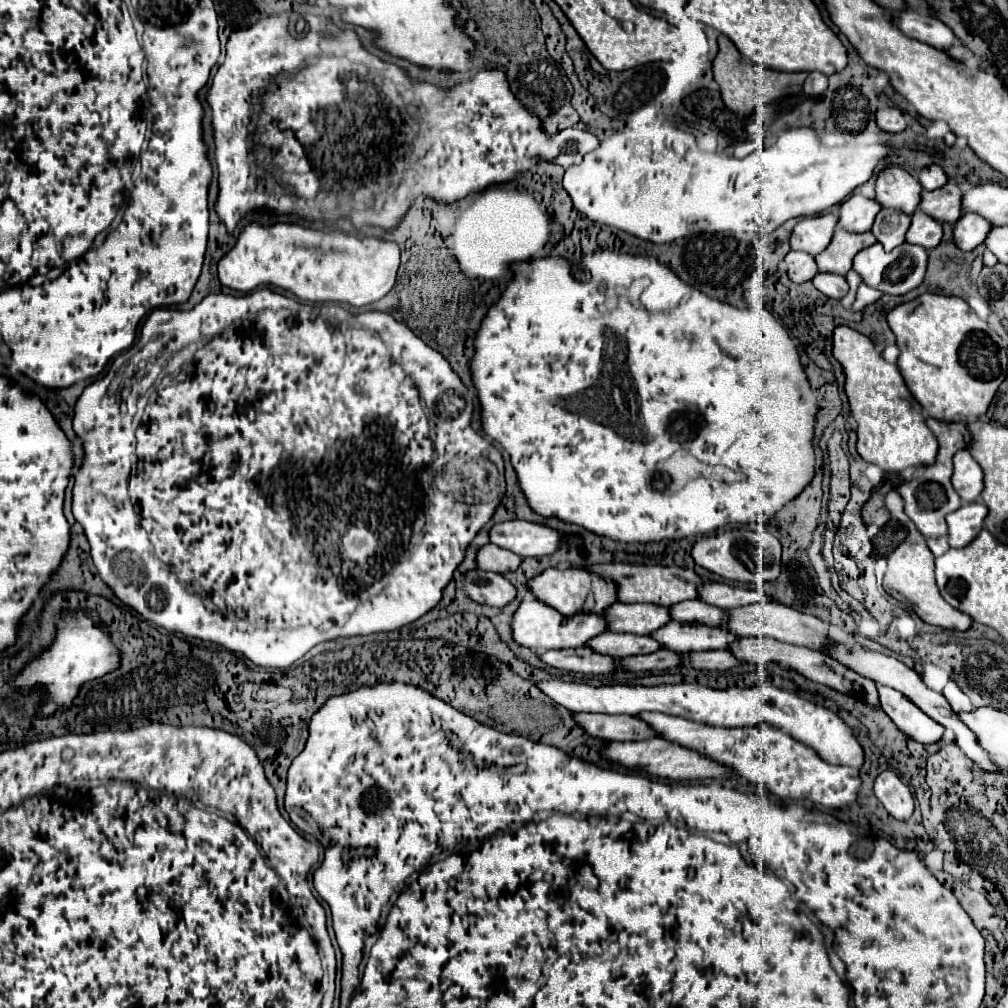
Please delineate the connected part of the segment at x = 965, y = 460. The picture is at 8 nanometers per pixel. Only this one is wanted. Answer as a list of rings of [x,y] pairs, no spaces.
[[[960,450],[958,454],[954,454],[952,484],[954,484],[956,492],[960,494],[960,498],[964,502],[974,502],[980,496],[982,488],[984,488],[984,484],[982,484],[982,468],[970,456],[968,450]]]

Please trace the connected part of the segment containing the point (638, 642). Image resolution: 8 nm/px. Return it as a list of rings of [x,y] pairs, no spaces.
[[[620,632],[600,634],[598,638],[592,638],[588,646],[598,654],[608,654],[614,658],[652,654],[662,648],[662,644],[650,636],[634,636],[634,634],[620,634]]]

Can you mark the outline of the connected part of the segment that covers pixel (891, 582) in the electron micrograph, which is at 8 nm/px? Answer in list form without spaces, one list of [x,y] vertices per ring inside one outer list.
[[[910,530],[906,540],[888,556],[888,570],[884,574],[884,590],[888,594],[902,596],[926,624],[934,624],[946,630],[968,630],[972,624],[968,614],[954,610],[940,596],[936,588],[936,580],[934,580],[934,556],[926,546],[926,538],[922,538],[918,530]]]

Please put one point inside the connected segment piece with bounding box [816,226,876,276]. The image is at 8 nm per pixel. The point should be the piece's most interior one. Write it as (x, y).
(837, 258)

